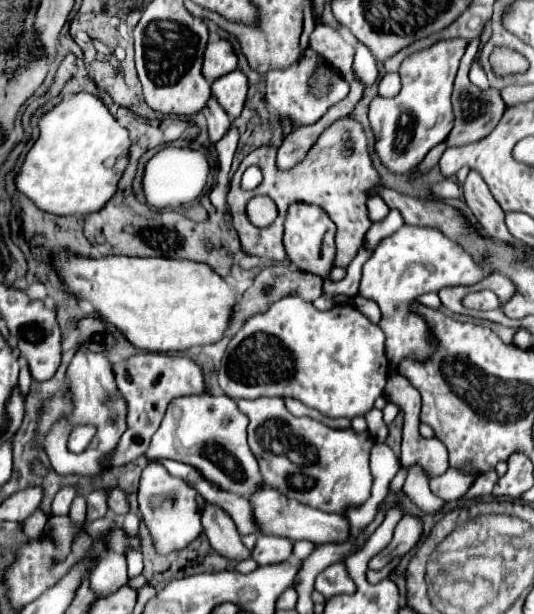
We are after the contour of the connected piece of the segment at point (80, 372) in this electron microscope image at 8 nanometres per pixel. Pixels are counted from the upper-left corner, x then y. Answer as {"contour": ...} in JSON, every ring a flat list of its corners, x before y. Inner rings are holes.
{"contour":[[81,349,67,367,67,379,71,413,67,417,61,417,43,439,45,451,51,461,51,469,61,475,85,475,85,477,101,475,103,471,109,469,105,459,111,457,111,453,115,453,119,439,127,429,127,403,123,401,123,395,115,385,113,365,103,353,91,353],[75,425,95,425,97,429,95,437,91,439,91,445,83,453,71,453,67,449,67,439]]}

